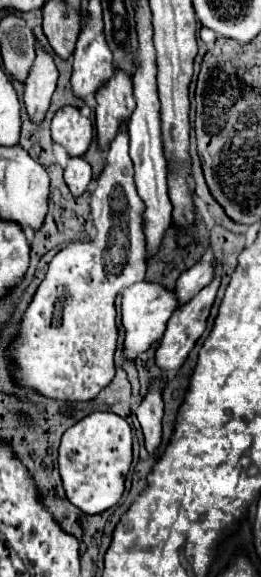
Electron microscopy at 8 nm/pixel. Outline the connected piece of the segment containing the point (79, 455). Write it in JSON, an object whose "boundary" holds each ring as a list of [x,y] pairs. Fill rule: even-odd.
{"boundary":[[[93,412],[71,426],[59,446],[59,474],[67,500],[85,514],[101,514],[115,506],[125,490],[125,474],[131,466],[131,428],[111,412]]]}

